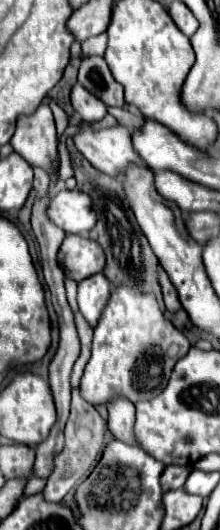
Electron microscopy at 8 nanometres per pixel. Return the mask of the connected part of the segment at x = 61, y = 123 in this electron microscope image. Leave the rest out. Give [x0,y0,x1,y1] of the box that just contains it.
[49,100,69,137]

